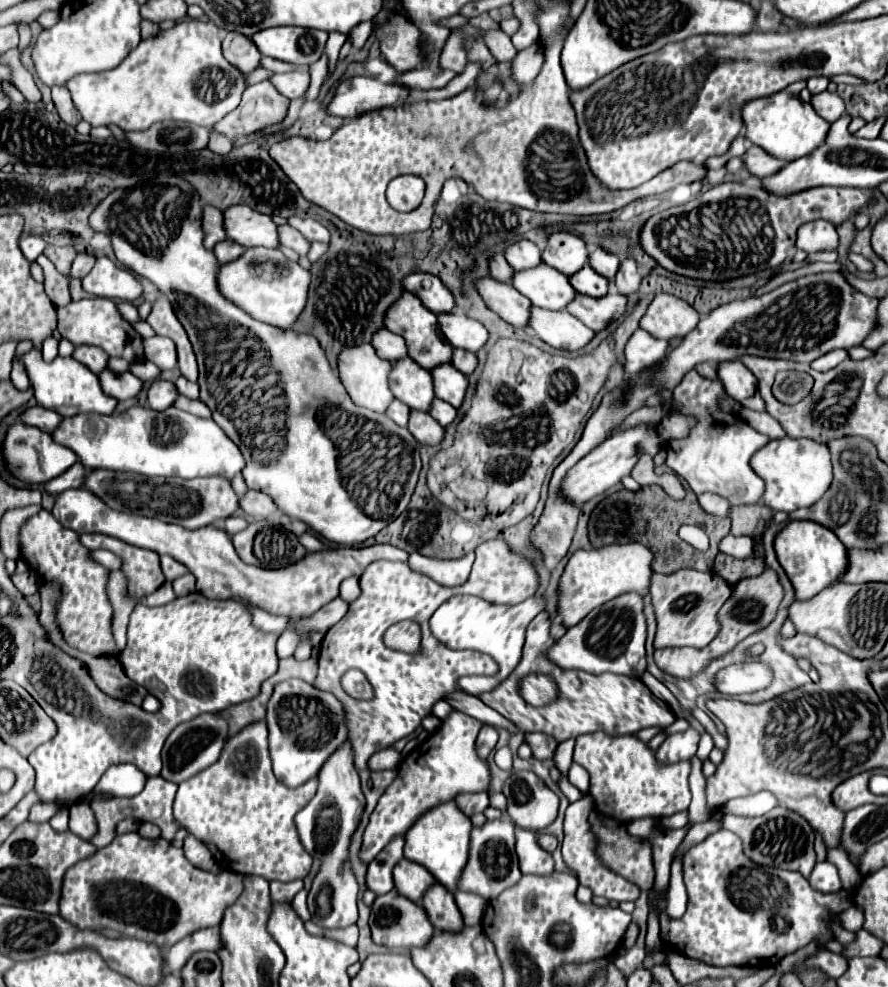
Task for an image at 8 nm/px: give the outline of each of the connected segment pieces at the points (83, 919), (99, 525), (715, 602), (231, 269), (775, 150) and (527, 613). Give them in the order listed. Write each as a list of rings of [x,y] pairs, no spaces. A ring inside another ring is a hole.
[[[125,833],[113,839],[103,849],[97,849],[93,857],[87,857],[85,861],[79,861],[65,873],[65,885],[61,895],[61,911],[59,915],[79,929],[111,929],[117,935],[133,937],[139,941],[155,943],[159,949],[169,949],[189,933],[195,933],[203,927],[219,925],[223,911],[237,901],[237,897],[243,891],[243,875],[233,871],[221,871],[221,873],[207,873],[203,869],[193,867],[185,855],[183,849],[175,847],[173,843],[159,839],[143,839],[139,833]]]
[[[69,489],[57,495],[53,505],[55,519],[75,533],[103,533],[113,535],[129,545],[155,551],[157,555],[169,555],[183,563],[197,579],[197,591],[209,599],[229,599],[233,595],[243,597],[251,605],[265,609],[273,615],[289,615],[289,617],[309,617],[319,611],[323,605],[333,601],[339,595],[339,585],[347,577],[360,577],[367,565],[373,561],[407,561],[407,553],[403,549],[395,549],[393,545],[373,545],[373,547],[339,547],[325,549],[317,553],[307,553],[297,565],[289,565],[285,569],[261,569],[247,565],[239,559],[233,549],[231,537],[227,531],[207,525],[205,529],[185,529],[181,525],[169,525],[157,519],[147,519],[139,515],[117,513],[109,509],[99,497],[85,489]]]
[[[679,569],[671,575],[653,575],[653,585],[649,587],[653,597],[653,607],[657,615],[657,637],[655,649],[663,647],[707,647],[711,639],[719,633],[717,609],[725,603],[731,589],[713,571]]]
[[[245,249],[237,261],[219,265],[217,271],[217,287],[221,289],[223,297],[233,301],[239,309],[245,309],[251,317],[257,321],[291,329],[291,325],[297,321],[299,313],[305,307],[307,301],[307,289],[309,289],[309,271],[303,269],[299,263],[289,261],[281,251],[277,249]]]
[[[785,91],[773,93],[773,97],[761,97],[753,103],[745,103],[741,107],[741,119],[745,125],[745,139],[763,147],[773,157],[785,161],[795,161],[811,153],[823,143],[829,131],[829,123],[815,113],[811,103],[805,103]]]
[[[461,595],[461,597],[451,597],[449,601],[445,601],[431,617],[429,625],[431,625],[431,633],[447,647],[457,647],[457,649],[475,649],[475,651],[483,651],[487,655],[491,655],[497,665],[499,665],[499,673],[493,677],[485,677],[485,675],[475,675],[475,677],[465,677],[459,679],[457,685],[461,691],[479,697],[479,693],[489,693],[493,691],[515,667],[517,661],[521,659],[521,647],[525,641],[525,629],[529,625],[529,621],[541,613],[545,609],[545,601],[543,597],[531,597],[519,605],[511,605],[511,607],[503,607],[503,605],[491,605],[479,597],[469,597],[469,595]]]

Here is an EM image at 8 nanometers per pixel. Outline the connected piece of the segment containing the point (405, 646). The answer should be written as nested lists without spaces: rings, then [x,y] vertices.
[[[415,621],[395,623],[385,633],[385,645],[405,653],[415,653],[419,649],[419,639],[421,639],[421,631]]]

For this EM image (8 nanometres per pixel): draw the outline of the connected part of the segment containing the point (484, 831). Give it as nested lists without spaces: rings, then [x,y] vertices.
[[[501,817],[495,821],[487,821],[481,827],[471,829],[471,843],[469,843],[469,861],[461,873],[461,881],[457,883],[459,891],[471,891],[481,895],[483,899],[491,901],[503,889],[515,885],[521,879],[517,853],[515,853],[515,825],[509,817]]]

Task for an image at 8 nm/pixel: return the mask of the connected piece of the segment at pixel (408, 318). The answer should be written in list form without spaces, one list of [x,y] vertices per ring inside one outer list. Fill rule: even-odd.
[[[405,291],[389,307],[389,313],[385,313],[385,329],[401,335],[405,339],[409,357],[425,369],[433,369],[439,363],[449,363],[451,361],[451,345],[449,345],[449,341],[445,341],[445,337],[439,331],[437,315],[431,313],[427,307],[423,307],[423,303],[413,293]]]

